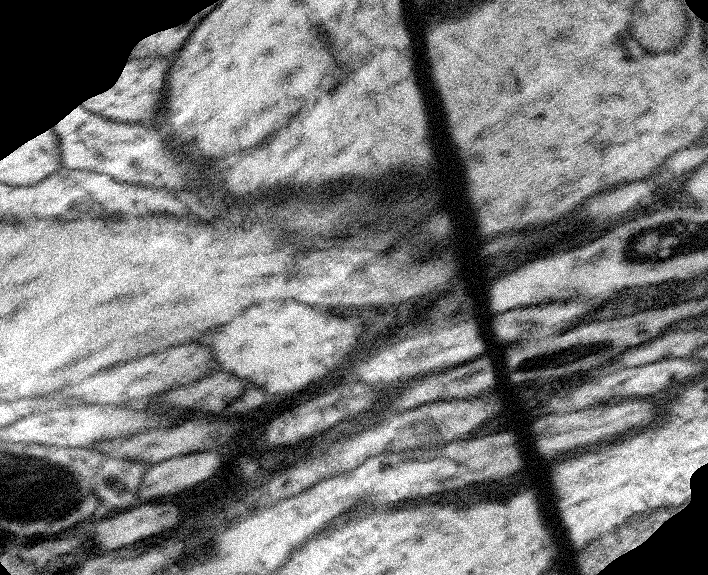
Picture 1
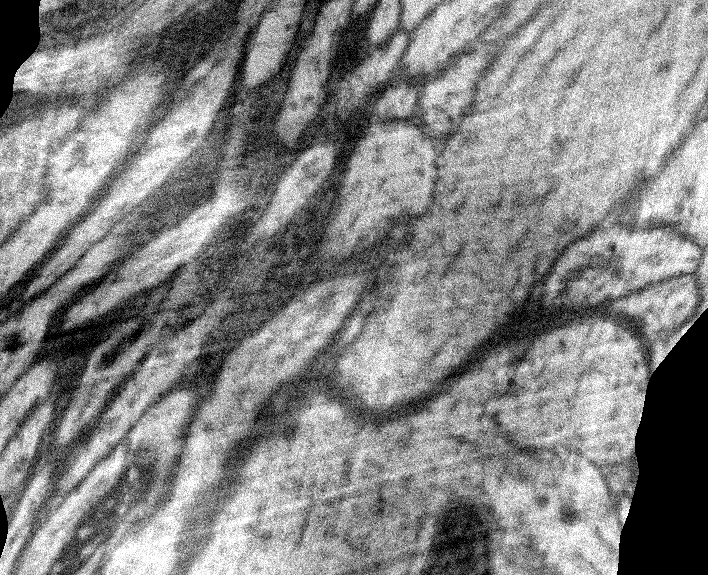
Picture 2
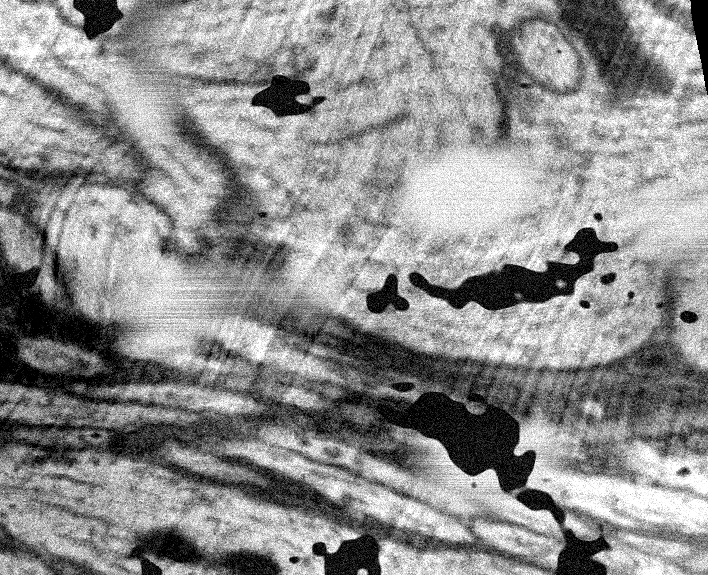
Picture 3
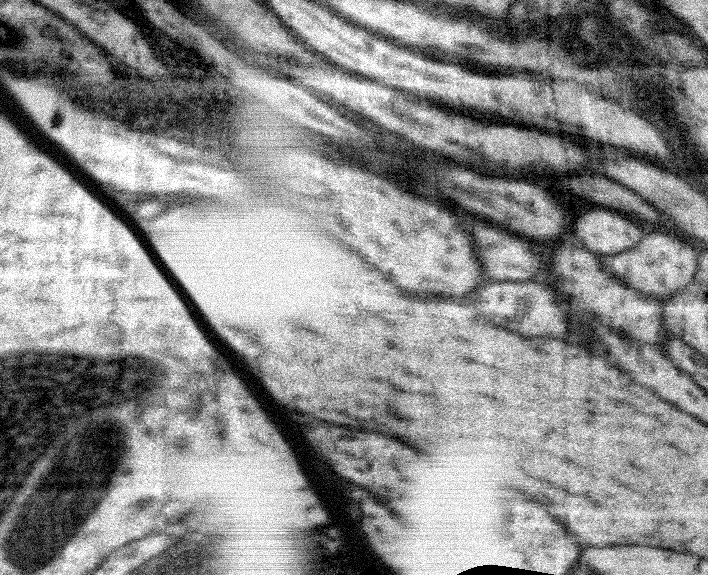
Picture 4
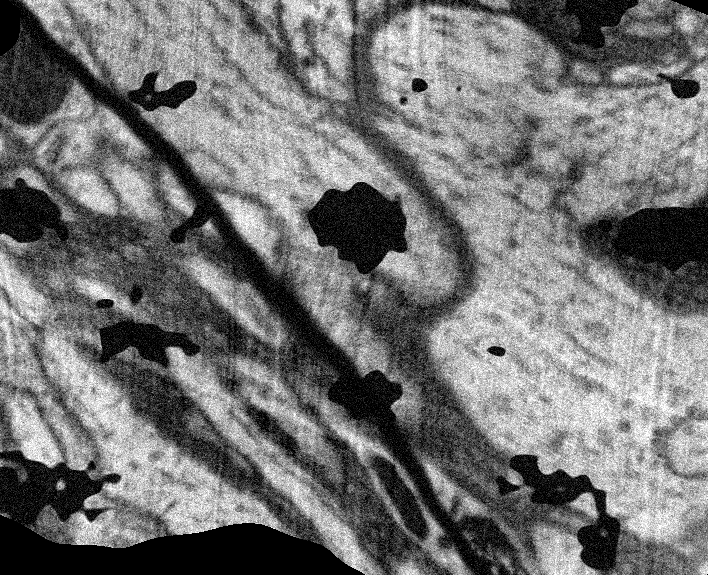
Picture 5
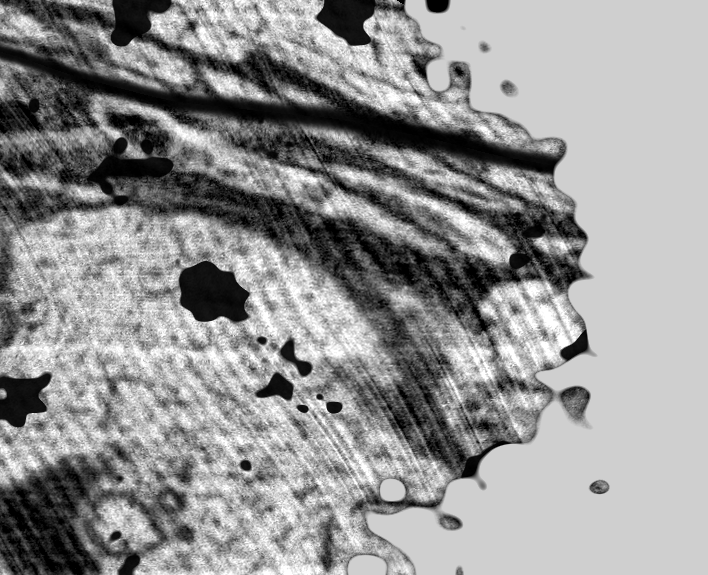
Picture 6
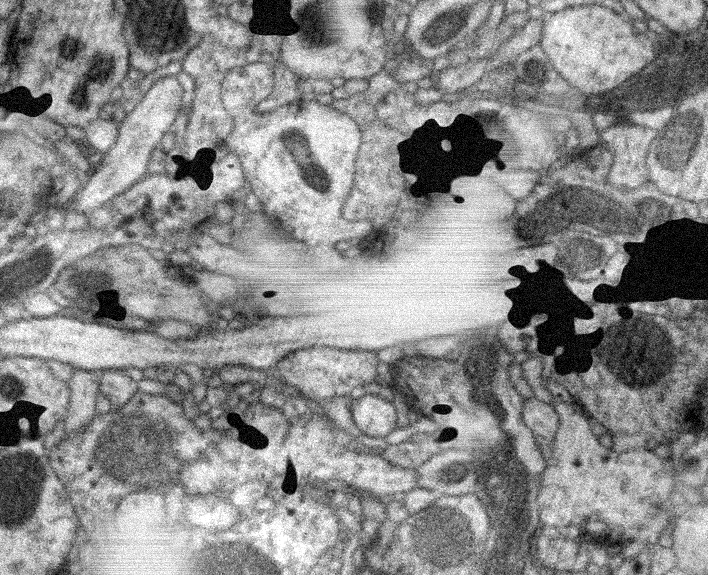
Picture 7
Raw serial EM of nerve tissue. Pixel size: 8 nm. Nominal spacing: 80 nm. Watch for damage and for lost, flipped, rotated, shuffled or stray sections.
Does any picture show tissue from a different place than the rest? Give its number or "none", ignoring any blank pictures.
7

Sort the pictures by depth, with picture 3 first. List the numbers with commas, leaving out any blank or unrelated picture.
3, 6, 1, 5, 2, 4

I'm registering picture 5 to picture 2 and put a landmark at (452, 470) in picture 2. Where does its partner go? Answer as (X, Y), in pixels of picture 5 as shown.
(546, 236)

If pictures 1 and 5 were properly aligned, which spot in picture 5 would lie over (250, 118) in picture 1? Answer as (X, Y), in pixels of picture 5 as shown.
(401, 89)

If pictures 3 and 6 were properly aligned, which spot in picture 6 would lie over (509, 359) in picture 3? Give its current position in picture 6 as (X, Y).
(175, 215)

